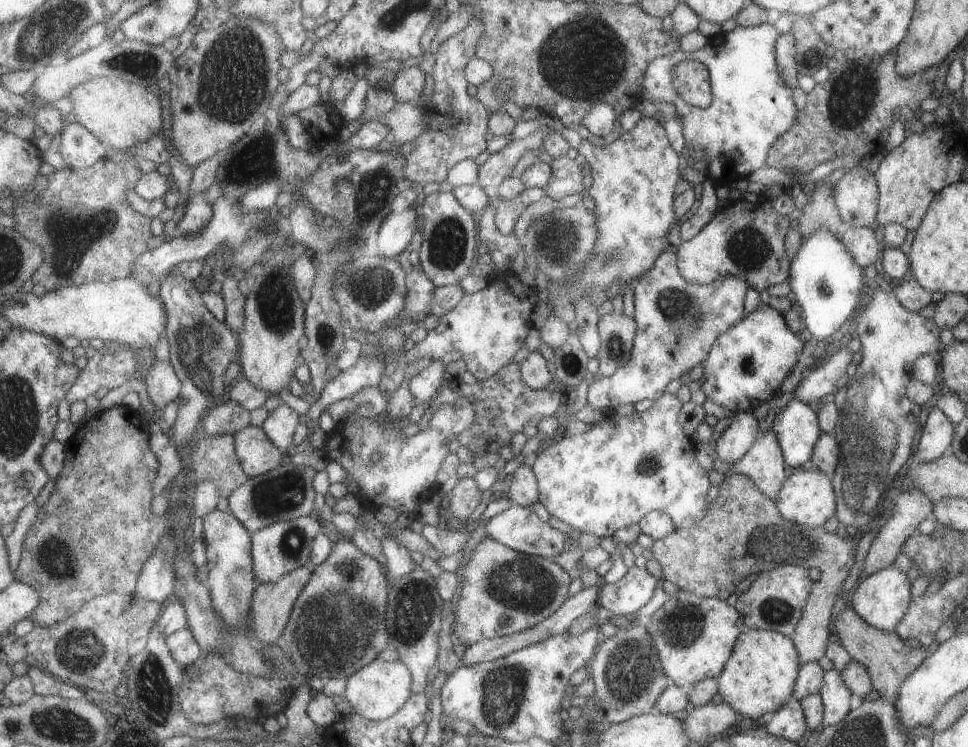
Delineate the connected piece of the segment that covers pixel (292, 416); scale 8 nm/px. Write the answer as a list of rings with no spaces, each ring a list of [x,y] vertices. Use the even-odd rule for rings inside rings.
[[[279,404],[279,408],[269,414],[269,418],[265,420],[265,424],[261,428],[273,440],[275,446],[279,446],[283,452],[289,454],[289,452],[293,452],[293,434],[301,422],[299,418],[301,416],[293,408]]]

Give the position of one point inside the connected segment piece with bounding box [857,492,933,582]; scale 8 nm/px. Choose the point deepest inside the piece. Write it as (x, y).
(911, 508)

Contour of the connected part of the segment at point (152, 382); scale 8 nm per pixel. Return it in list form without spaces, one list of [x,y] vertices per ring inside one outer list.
[[[157,360],[145,378],[149,398],[157,408],[165,408],[169,402],[177,402],[183,392],[183,380],[177,376],[175,366],[169,362]]]

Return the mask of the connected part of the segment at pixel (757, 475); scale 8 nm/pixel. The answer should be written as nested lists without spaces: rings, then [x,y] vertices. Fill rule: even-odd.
[[[763,418],[757,420],[755,426],[755,442],[751,444],[751,448],[747,452],[743,452],[743,456],[733,464],[733,468],[729,468],[727,474],[733,476],[745,476],[749,480],[753,480],[757,484],[757,488],[767,496],[767,498],[775,498],[777,492],[781,490],[789,470],[785,466],[781,448],[777,444],[777,436],[773,434],[773,430],[759,430],[759,424],[763,424]]]

